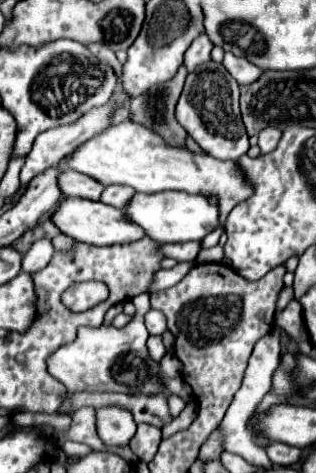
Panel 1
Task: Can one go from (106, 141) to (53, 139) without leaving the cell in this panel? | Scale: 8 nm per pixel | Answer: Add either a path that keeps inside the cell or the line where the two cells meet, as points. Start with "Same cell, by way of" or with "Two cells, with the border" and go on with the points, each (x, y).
Two cells, with the border (64, 159), (81, 144), (105, 131), (110, 126)

